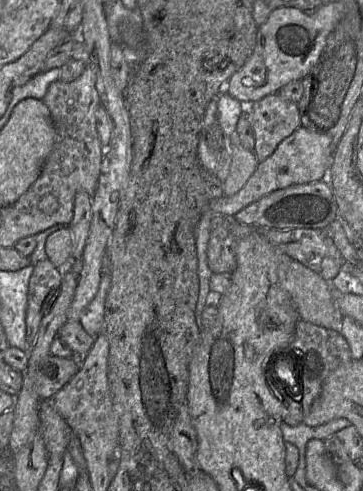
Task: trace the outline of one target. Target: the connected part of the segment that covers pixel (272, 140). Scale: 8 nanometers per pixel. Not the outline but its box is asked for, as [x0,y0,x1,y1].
[246,93,301,162]

